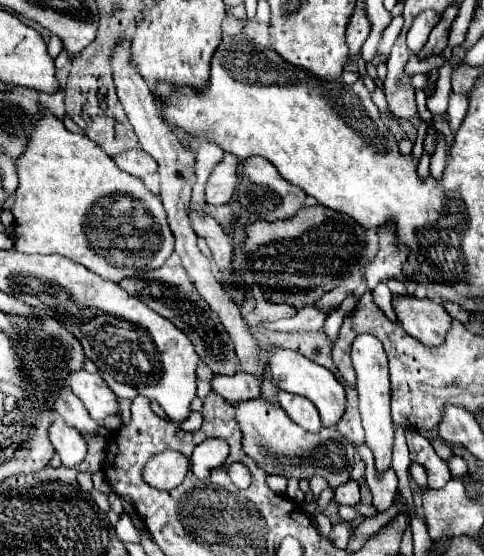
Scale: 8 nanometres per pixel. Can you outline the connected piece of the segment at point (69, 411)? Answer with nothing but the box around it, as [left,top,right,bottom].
[53,390,101,438]

